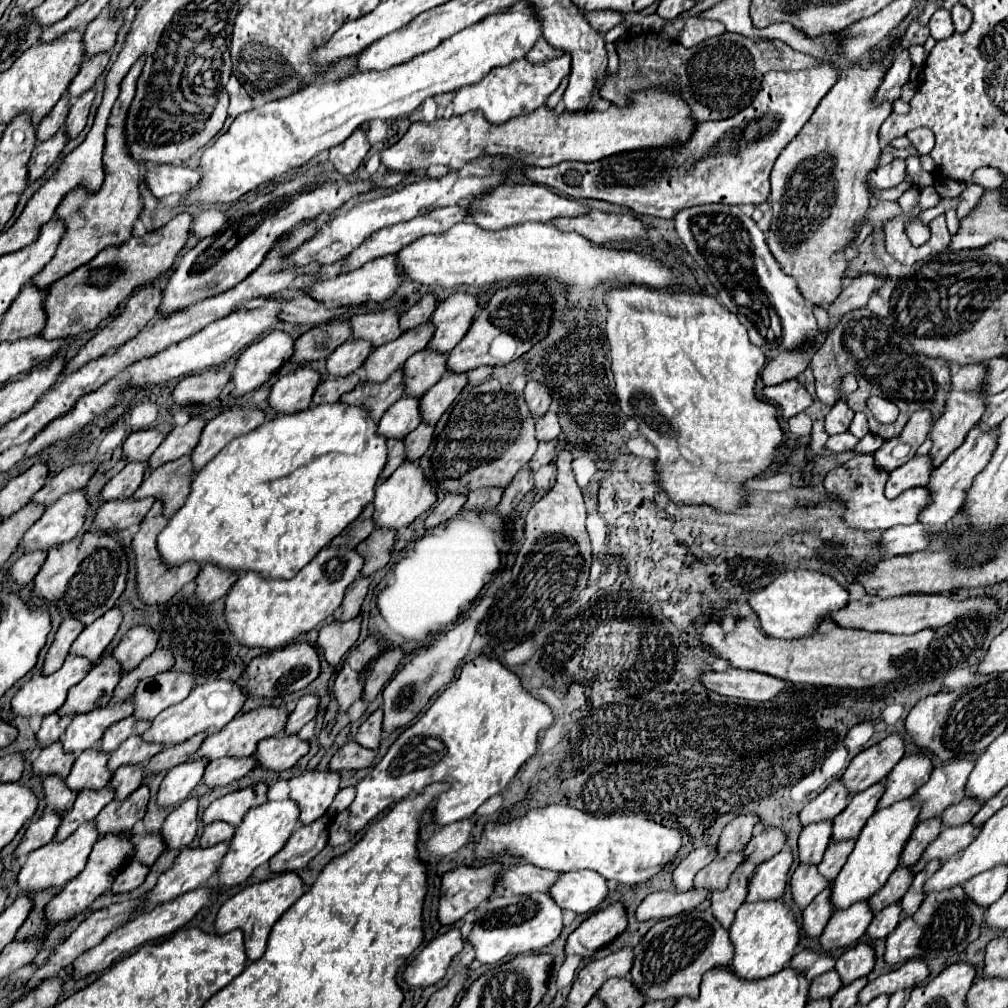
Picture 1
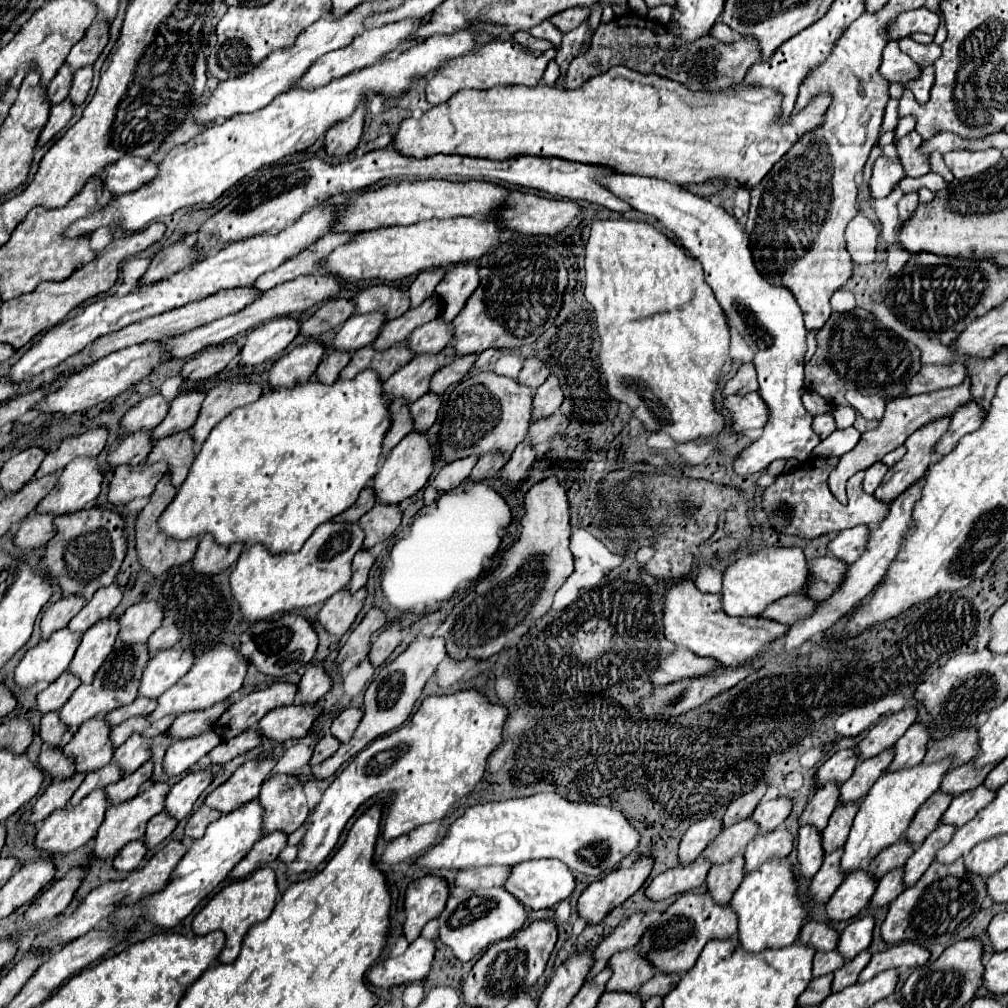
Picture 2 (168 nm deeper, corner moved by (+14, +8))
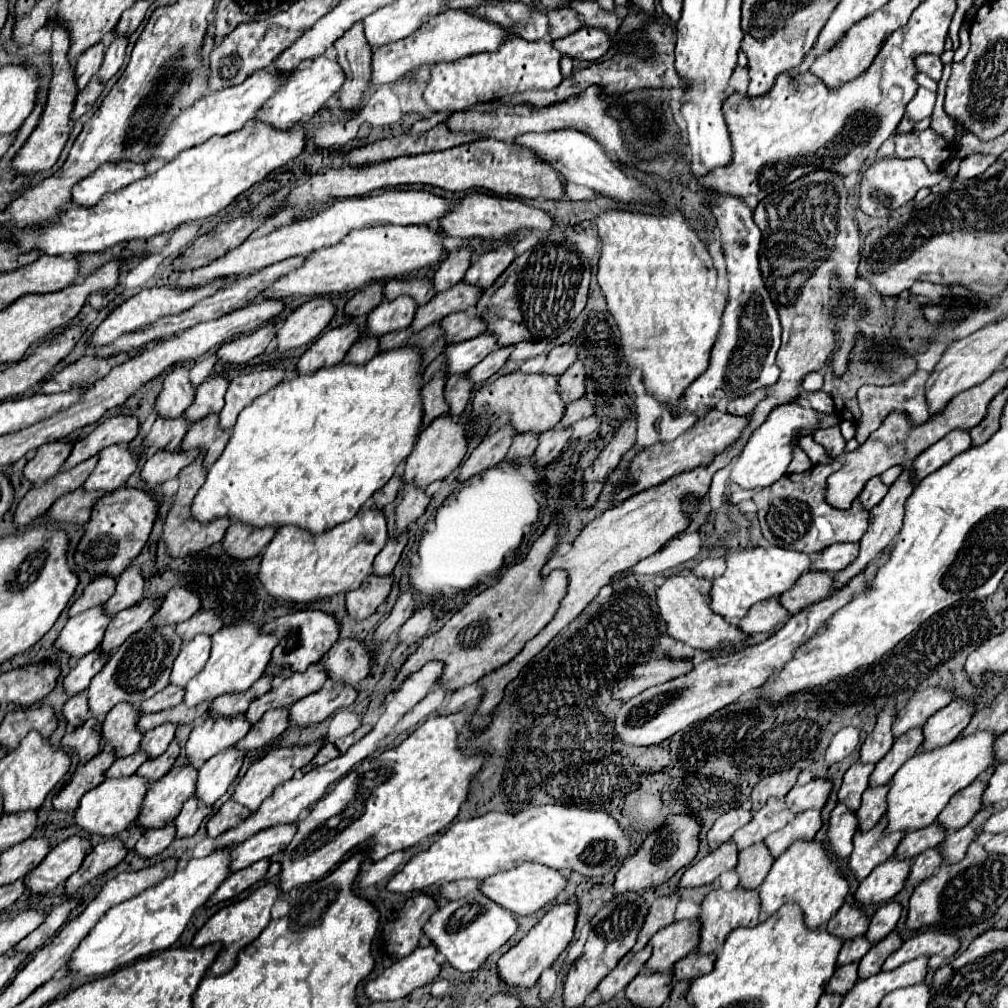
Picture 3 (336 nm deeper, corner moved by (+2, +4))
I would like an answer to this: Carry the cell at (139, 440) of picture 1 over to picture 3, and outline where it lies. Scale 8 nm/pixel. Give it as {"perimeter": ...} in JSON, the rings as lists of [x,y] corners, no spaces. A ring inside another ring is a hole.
{"perimeter":[[[178,365],[164,377],[164,385],[162,385],[162,391],[156,401],[158,415],[166,415],[166,417],[174,419],[192,405],[196,389],[190,383],[188,375],[190,375],[190,371],[182,365]]]}

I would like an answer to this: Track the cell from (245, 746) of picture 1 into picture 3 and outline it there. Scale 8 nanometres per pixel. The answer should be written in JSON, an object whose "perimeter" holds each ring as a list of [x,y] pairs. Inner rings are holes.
{"perimeter":[[[314,663],[304,673],[294,673],[292,677],[284,679],[280,687],[274,687],[260,699],[254,699],[246,717],[250,719],[250,723],[256,723],[270,707],[290,707],[298,699],[318,691],[326,683],[326,679],[328,675],[322,663]]]}

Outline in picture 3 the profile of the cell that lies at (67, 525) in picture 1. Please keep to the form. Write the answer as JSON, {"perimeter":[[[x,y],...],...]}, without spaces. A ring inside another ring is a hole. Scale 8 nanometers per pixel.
{"perimeter":[[[112,445],[100,451],[100,461],[94,473],[86,479],[84,489],[110,493],[118,487],[124,487],[128,477],[136,471],[140,455],[130,451],[126,445]]]}

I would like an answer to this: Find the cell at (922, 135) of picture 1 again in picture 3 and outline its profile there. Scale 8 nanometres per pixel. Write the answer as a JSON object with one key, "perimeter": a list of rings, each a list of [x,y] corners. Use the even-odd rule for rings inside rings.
{"perimeter":[[[930,127],[924,131],[896,133],[894,143],[896,143],[896,157],[900,159],[918,157],[926,163],[930,171],[942,169],[944,161],[948,159],[950,143]]]}

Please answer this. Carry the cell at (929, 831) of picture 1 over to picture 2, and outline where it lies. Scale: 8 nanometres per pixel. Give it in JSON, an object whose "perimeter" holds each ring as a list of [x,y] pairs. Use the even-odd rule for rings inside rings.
{"perimeter":[[[936,791],[930,799],[926,799],[926,803],[918,809],[916,817],[912,819],[910,827],[906,829],[904,837],[910,845],[920,845],[938,825],[938,819],[942,817],[942,813],[948,809],[952,797],[944,795],[940,791]]]}

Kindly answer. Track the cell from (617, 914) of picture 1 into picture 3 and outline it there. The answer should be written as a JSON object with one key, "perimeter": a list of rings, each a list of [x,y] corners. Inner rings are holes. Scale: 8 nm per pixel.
{"perimeter":[[[670,813],[666,823],[658,831],[652,831],[644,839],[640,849],[634,851],[628,859],[624,859],[622,867],[616,873],[614,895],[626,893],[626,891],[642,891],[646,887],[658,887],[658,885],[666,883],[678,869],[688,867],[698,853],[698,835],[702,829],[702,823],[698,823],[698,821],[700,819],[696,819],[694,815]]]}

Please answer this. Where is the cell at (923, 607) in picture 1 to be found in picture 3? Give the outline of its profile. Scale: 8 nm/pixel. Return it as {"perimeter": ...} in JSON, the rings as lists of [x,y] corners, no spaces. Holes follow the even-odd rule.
{"perimeter":[[[766,599],[766,601],[750,607],[748,613],[740,619],[738,627],[748,635],[772,631],[778,623],[782,623],[782,619],[786,619],[786,615],[790,615],[790,613],[776,599]]]}

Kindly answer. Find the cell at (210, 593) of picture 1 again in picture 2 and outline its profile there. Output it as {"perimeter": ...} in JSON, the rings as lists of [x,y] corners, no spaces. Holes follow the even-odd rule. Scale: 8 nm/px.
{"perimeter":[[[206,535],[200,539],[192,567],[196,573],[202,573],[202,575],[218,575],[226,571],[232,563],[236,563],[240,551],[242,551],[242,545],[238,543],[234,547],[216,547],[214,539]]]}

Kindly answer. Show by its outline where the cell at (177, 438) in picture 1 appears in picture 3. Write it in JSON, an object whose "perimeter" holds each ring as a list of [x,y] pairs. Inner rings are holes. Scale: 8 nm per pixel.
{"perimeter":[[[220,375],[208,377],[196,391],[194,403],[186,409],[186,417],[194,423],[208,413],[220,413],[224,407],[224,393],[228,389],[228,381]]]}

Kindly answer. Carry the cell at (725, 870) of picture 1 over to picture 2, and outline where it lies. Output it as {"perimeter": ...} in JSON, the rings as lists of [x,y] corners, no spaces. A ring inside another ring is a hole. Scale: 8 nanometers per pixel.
{"perimeter":[[[748,817],[728,829],[724,829],[704,851],[702,857],[706,857],[712,865],[722,865],[734,855],[742,853],[748,845],[748,839],[754,839],[758,833],[758,825]]]}

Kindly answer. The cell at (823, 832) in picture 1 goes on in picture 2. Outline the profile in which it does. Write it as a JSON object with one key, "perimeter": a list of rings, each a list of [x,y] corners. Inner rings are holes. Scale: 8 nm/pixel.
{"perimeter":[[[830,783],[826,787],[818,789],[798,819],[800,827],[810,825],[810,827],[816,827],[818,831],[822,831],[828,823],[828,817],[836,809],[836,801],[838,801],[838,785]]]}

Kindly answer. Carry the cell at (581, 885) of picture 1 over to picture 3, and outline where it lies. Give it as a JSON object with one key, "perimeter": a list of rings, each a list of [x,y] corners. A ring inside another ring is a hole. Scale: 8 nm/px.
{"perimeter":[[[522,863],[510,871],[494,873],[484,881],[480,881],[480,893],[514,915],[532,915],[534,911],[542,909],[546,903],[554,901],[554,897],[564,887],[566,887],[566,877],[560,871],[538,863]]]}

